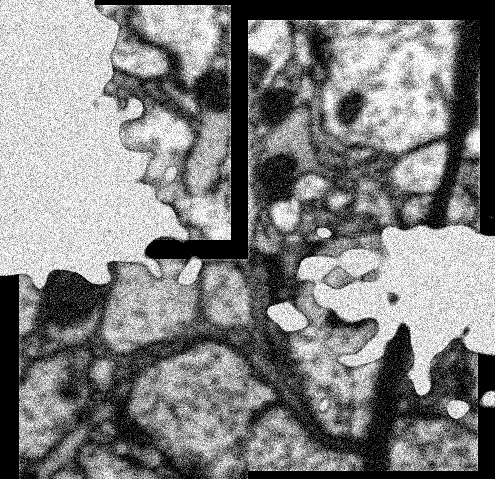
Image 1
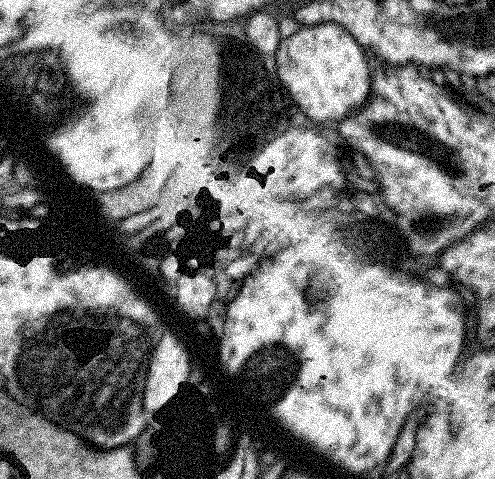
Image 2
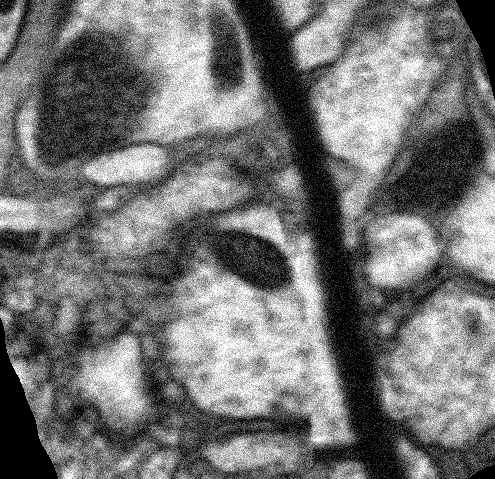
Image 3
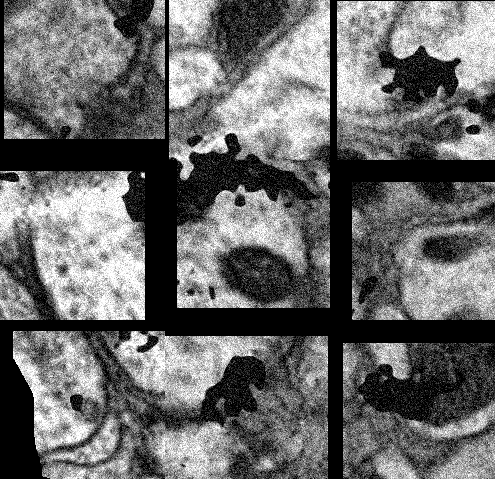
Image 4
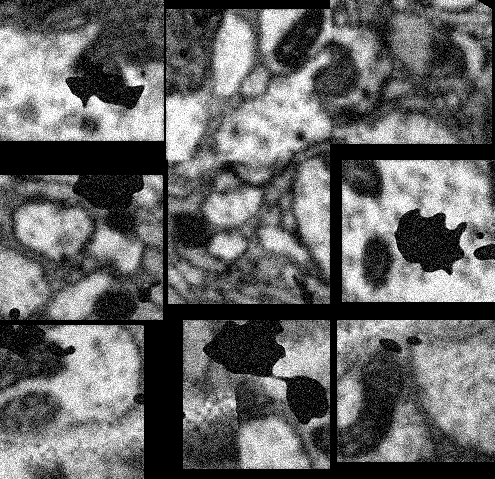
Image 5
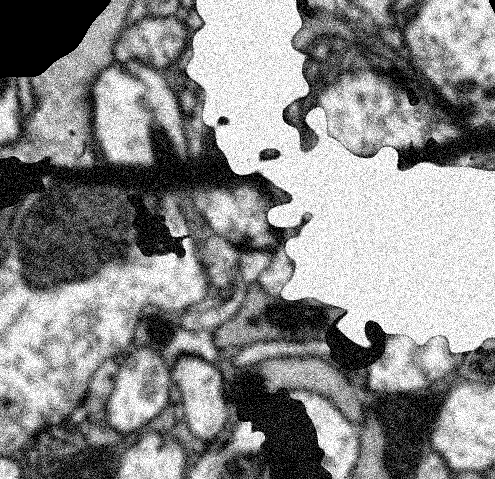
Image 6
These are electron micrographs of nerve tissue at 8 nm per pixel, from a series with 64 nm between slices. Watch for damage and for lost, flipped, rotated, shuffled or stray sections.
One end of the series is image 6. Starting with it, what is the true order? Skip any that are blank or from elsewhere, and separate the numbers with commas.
6, 5, 2, 3, 4, 1

